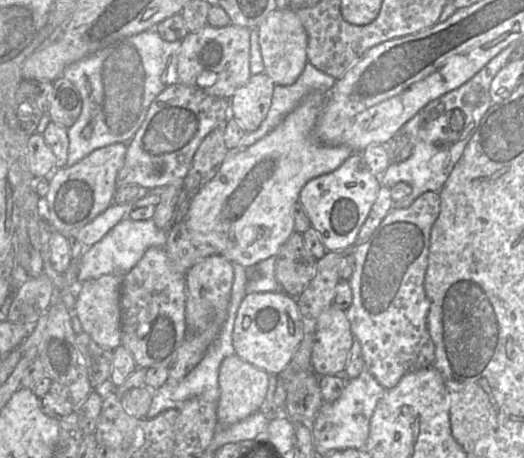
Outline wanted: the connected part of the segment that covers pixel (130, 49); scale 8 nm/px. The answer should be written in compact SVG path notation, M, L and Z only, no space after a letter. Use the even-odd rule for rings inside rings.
M149 29L146 31L143 31L138 34L134 34L131 36L123 37L109 46L98 50L97 52L81 59L78 60L74 63L69 64L68 66L65 67L63 70L62 76L72 82L72 84L77 88L77 90L80 93L81 99L82 99L82 108L81 108L81 113L76 120L76 122L67 129L68 133L68 140L69 140L69 147L68 147L68 157L67 157L67 162L66 166L70 167L85 158L87 155L89 155L92 151L105 147L110 144L114 143L125 143L127 144L135 135L137 130L140 128L142 125L145 116L147 114L148 108L152 101L168 86L176 84L178 80L178 74L177 74L177 65L178 65L178 55L179 55L179 50L181 47L182 41L173 41L169 42L160 37L158 32L155 29ZM86 127L91 127L92 133L91 136L88 138L83 137L83 130Z

